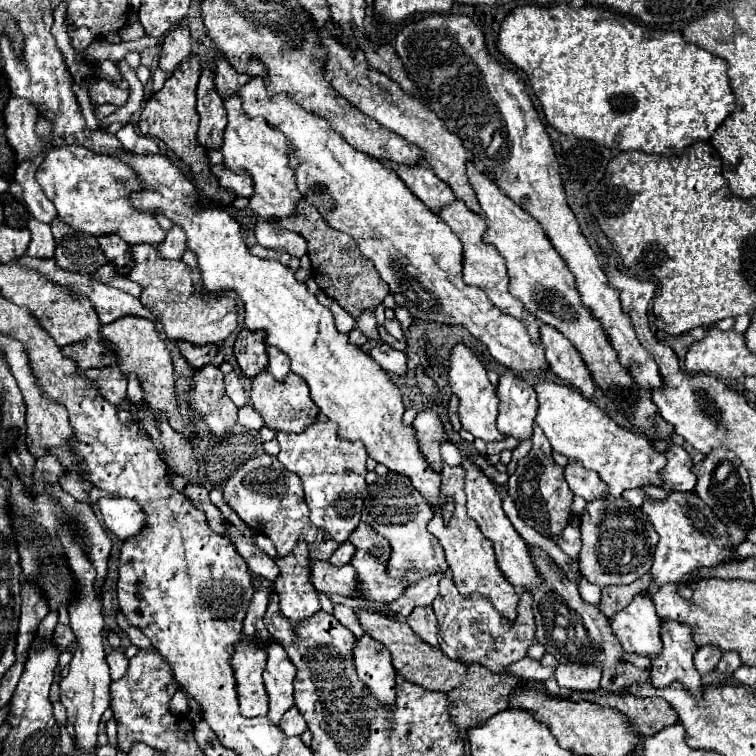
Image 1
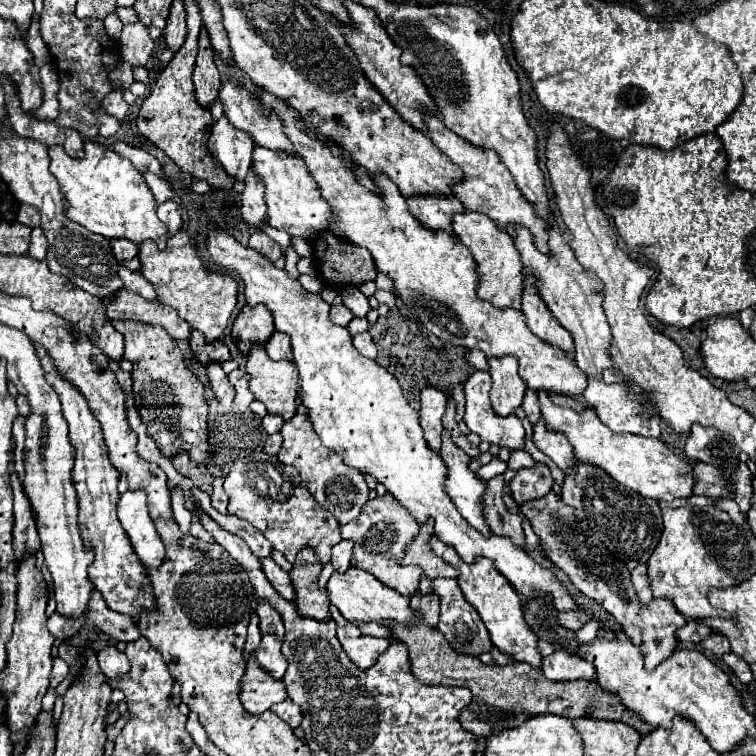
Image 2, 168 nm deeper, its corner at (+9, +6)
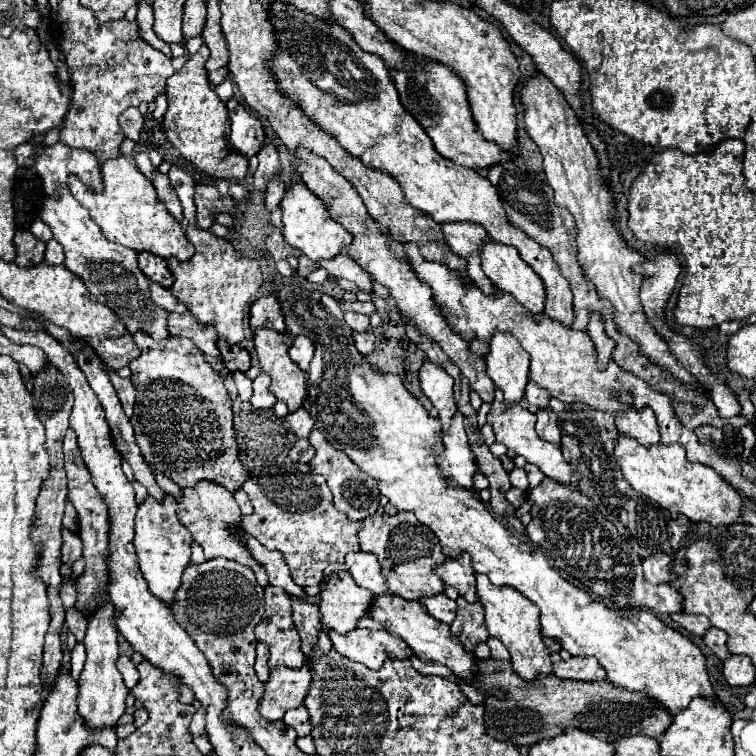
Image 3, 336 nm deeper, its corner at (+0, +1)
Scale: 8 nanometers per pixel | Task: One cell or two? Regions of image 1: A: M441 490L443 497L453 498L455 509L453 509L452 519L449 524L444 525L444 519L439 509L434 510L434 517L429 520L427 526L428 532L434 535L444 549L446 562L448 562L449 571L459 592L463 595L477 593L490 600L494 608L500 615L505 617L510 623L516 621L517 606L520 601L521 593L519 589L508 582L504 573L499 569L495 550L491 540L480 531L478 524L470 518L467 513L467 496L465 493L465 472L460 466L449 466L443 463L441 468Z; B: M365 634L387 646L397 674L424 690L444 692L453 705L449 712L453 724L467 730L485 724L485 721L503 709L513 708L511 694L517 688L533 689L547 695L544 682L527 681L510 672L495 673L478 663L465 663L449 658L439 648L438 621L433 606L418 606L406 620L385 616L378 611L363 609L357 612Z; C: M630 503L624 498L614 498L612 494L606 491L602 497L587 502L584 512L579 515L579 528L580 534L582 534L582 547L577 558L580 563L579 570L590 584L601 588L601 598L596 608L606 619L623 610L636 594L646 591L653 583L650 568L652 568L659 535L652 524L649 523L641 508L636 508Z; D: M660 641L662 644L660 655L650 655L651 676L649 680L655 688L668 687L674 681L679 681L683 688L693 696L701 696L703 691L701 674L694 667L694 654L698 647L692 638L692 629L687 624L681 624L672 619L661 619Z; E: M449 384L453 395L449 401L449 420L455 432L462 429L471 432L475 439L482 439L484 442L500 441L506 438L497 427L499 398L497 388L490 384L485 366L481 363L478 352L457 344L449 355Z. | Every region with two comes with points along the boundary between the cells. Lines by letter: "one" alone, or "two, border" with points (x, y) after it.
A: one
B: two, border (406, 620), (407, 625), (425, 642), (438, 647)
C: two, border (649, 573), (646, 572), (627, 584), (609, 584), (601, 588)
D: one
E: two, border (453, 395), (458, 398), (458, 419), (463, 428)

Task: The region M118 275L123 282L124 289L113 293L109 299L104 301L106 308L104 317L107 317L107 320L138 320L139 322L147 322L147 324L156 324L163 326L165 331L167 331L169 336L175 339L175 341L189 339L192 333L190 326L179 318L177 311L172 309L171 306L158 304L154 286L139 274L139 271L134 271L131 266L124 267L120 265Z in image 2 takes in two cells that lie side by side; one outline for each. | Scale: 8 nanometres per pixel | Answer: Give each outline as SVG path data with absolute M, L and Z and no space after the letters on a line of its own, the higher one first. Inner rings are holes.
M120 265L118 270L120 280L123 282L125 290L139 294L145 300L156 301L156 292L151 282L146 280L139 271L134 271L131 266Z
M122 289L113 293L104 301L107 320L138 320L147 324L163 326L165 331L175 339L188 340L192 330L190 326L181 320L177 311L171 306L163 306L157 301L145 300L139 294Z

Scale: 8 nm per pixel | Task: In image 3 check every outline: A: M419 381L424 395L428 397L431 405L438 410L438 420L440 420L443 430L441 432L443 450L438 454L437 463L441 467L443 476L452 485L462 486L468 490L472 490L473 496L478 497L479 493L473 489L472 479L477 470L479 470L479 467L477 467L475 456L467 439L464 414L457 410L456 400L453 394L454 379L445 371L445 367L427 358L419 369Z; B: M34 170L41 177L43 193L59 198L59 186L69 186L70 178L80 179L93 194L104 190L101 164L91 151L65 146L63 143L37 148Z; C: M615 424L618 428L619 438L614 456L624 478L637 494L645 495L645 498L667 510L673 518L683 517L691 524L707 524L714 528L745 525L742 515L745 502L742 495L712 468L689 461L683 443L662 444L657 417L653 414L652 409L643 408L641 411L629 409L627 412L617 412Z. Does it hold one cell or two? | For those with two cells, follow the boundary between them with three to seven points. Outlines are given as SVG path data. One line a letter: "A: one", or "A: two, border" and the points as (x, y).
A: two, border (456, 409), (451, 416), (449, 426), (443, 430)
B: one
C: two, border (619, 434), (631, 436), (637, 442), (647, 447), (660, 442)

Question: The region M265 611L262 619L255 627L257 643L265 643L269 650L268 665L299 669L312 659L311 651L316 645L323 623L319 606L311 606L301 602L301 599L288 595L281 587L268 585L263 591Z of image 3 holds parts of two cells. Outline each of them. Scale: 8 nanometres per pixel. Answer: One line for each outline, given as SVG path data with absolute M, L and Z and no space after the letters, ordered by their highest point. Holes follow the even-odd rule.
M268 585L263 591L265 601L265 611L262 619L255 627L255 636L257 643L265 643L269 650L268 665L271 669L275 667L288 667L299 669L303 664L307 663L308 658L301 648L301 638L293 622L293 609L291 604L291 596L288 595L281 587Z
M291 598L293 622L301 638L301 648L308 660L312 659L311 651L316 645L323 623L319 606L311 606L301 599Z

